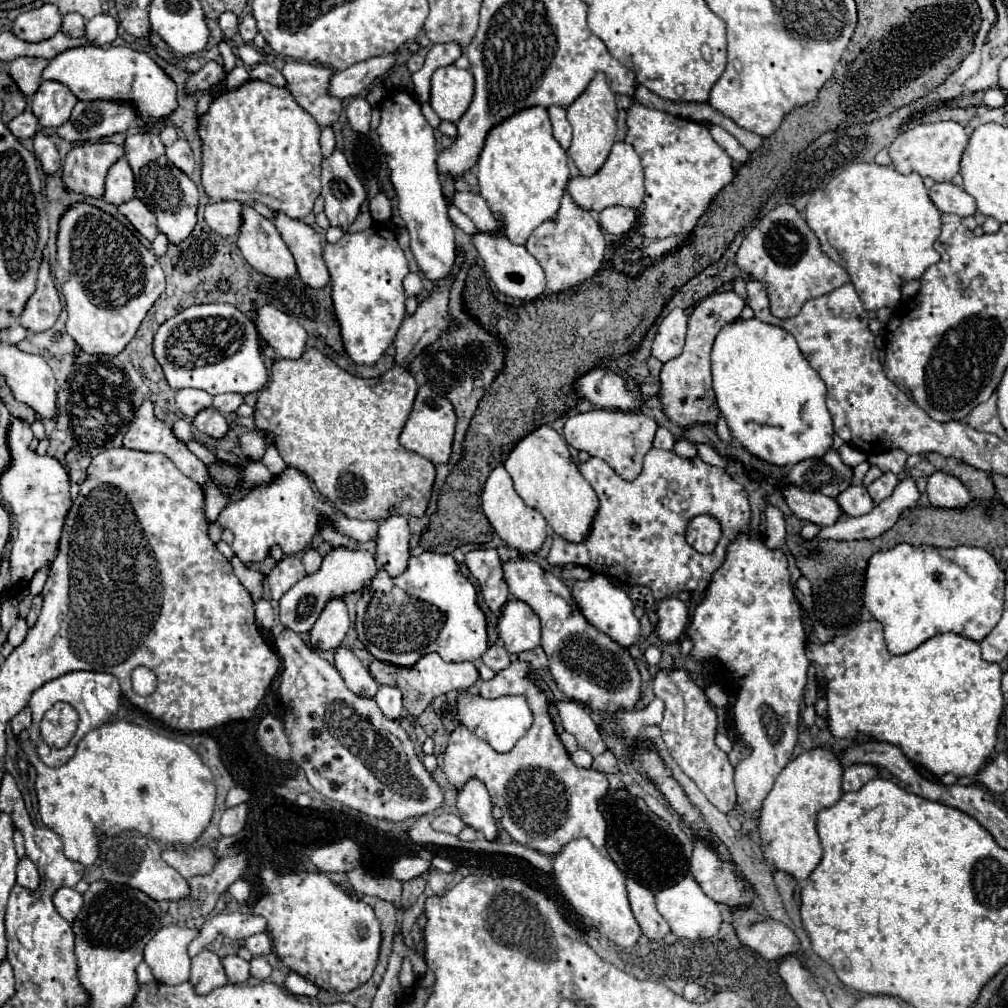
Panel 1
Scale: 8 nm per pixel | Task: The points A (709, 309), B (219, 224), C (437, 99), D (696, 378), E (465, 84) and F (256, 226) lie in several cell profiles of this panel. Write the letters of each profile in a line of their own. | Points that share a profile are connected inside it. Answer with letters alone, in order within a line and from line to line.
A D
B
C E
F

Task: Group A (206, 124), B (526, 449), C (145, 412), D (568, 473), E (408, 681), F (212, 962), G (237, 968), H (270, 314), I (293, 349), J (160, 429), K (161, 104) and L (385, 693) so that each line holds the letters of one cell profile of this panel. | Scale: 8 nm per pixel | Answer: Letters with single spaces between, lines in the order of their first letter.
A
B D
C J
E
F
G
H I
K
L

